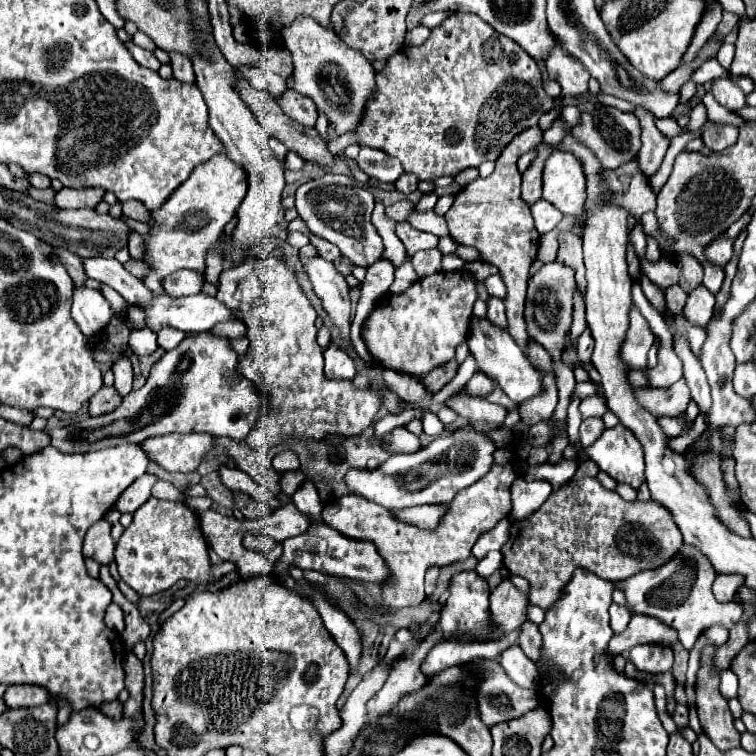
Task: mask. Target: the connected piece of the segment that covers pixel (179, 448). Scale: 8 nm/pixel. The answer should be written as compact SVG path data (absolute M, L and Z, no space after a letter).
M190 433L190 435L164 435L152 437L140 443L148 461L158 463L166 471L192 473L198 469L202 455L212 449L212 435Z

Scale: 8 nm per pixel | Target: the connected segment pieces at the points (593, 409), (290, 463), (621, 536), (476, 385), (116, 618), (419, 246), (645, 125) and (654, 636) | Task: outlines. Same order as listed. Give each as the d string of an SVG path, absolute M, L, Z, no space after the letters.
M597 395L583 399L579 405L579 412L583 420L590 417L601 418L607 411L605 398Z
M284 451L284 453L278 453L274 457L272 465L278 473L286 473L286 471L296 471L300 467L300 461L298 461L298 455L294 451Z
M582 477L570 479L558 491L552 491L546 503L536 513L524 519L524 525L522 519L512 521L508 543L502 545L502 555L504 567L512 575L520 575L530 583L530 603L542 609L550 609L562 597L574 569L582 567L614 583L632 577L638 571L664 565L664 561L668 561L676 553L676 549L680 549L680 543L684 541L680 537L680 531L676 529L676 523L672 521L672 517L668 517L668 509L660 509L660 505L656 505L654 501L628 503L618 493L604 489L598 479Z
M474 373L474 377L468 381L468 385L466 385L466 391L468 393L472 393L472 395L480 395L480 397L484 397L484 395L488 395L490 391L492 391L492 387L494 387L496 383L492 381L492 379L488 379L486 375L482 375L482 373Z
M111 603L106 609L106 625L116 631L116 633L122 633L124 631L124 613L122 609L115 603Z
M406 221L396 223L396 235L404 243L408 255L414 255L416 251L422 251L422 249L432 249L432 247L438 245L438 237L436 235L426 233L426 231L418 231Z
M636 109L636 117L642 125L642 149L638 153L638 167L646 177L652 177L668 149L668 139L656 129L654 117L648 117L644 109Z
M630 611L632 619L628 623L628 627L622 633L612 635L606 653L610 659L614 659L616 655L626 655L626 651L630 651L636 645L642 643L652 643L658 641L660 637L668 637L668 641L676 641L676 631L668 629L662 621L656 621L656 617L648 617L642 613L634 613Z

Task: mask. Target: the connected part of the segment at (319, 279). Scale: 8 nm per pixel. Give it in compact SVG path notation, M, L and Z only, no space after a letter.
M312 257L304 263L304 271L314 285L314 293L322 299L324 309L328 311L334 325L342 331L344 337L350 335L350 299L346 279L334 269L334 265L322 257Z

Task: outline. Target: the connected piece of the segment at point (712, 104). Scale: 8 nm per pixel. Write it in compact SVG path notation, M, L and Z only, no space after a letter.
M706 93L706 95L702 97L702 103L704 103L706 109L710 111L710 121L714 121L714 123L732 123L732 125L736 125L736 127L744 123L744 119L740 119L738 115L726 111L722 105L718 105L718 103L712 99L710 93Z

